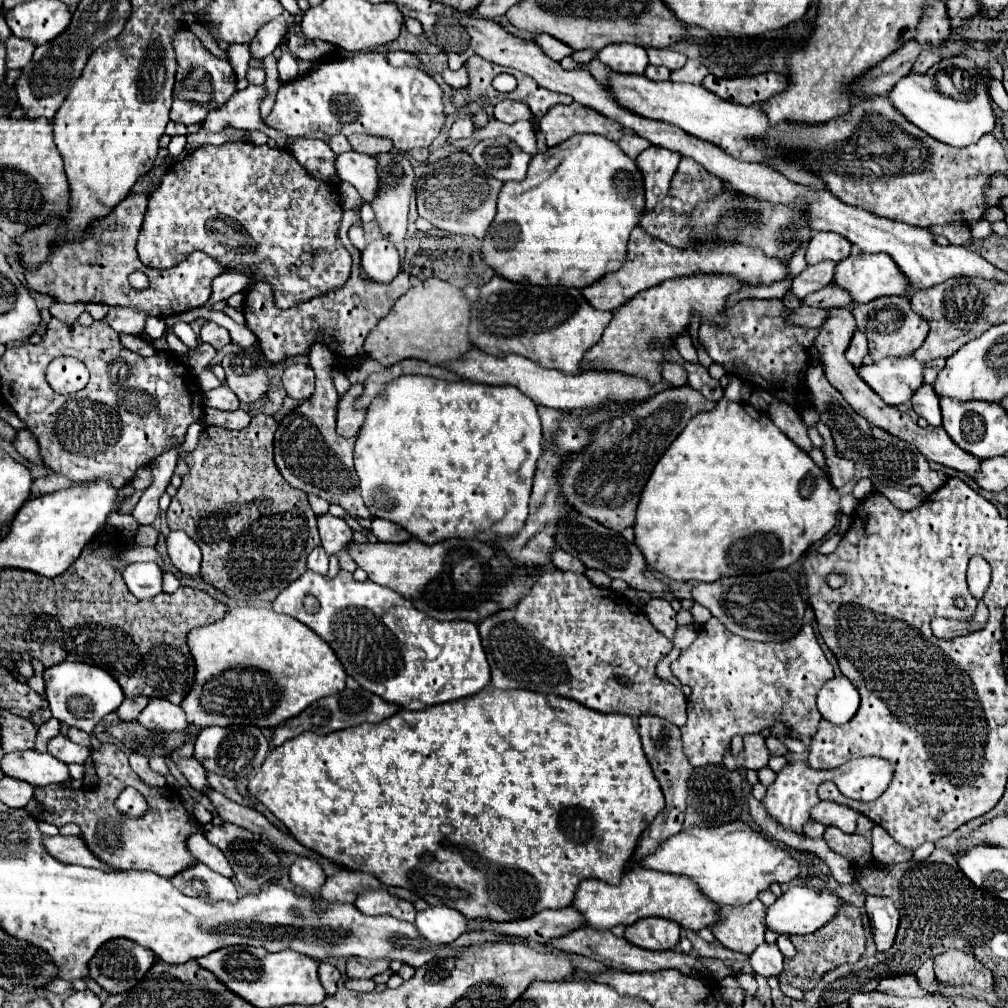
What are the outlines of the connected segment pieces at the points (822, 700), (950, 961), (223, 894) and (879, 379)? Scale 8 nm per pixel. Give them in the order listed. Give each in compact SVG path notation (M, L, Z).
M844 676L828 680L818 692L818 710L824 720L840 726L854 718L860 706L858 690Z
M948 950L934 958L936 978L950 984L974 984L980 990L992 986L992 972L982 962L962 950Z
M194 862L186 870L178 872L176 876L170 878L170 882L186 896L196 896L206 902L238 900L238 892L236 892L236 886L232 884L232 880L210 870L202 862Z
M914 356L886 358L870 366L860 366L862 380L890 406L900 406L924 384L924 364Z

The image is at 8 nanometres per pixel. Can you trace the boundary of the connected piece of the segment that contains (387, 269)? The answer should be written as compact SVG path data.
M386 238L370 242L362 250L362 270L372 282L390 284L390 280L400 272L400 258L394 244Z

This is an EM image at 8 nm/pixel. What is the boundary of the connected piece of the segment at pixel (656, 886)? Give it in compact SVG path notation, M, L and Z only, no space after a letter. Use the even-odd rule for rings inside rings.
M646 868L626 870L620 884L616 886L610 886L596 878L582 880L574 898L576 900L572 902L572 908L576 908L584 916L586 926L590 928L594 926L596 930L610 930L618 924L630 926L636 920L648 918L648 916L662 916L678 922L682 928L700 930L700 928L710 928L716 922L716 914L718 914L718 906L706 900L698 892L696 884L686 876L664 874L664 872L646 870Z

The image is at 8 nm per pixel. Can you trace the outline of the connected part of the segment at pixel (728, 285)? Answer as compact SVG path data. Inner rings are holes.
M690 276L690 278L674 278L666 280L642 294L634 296L628 304L620 306L614 312L612 322L606 326L600 342L588 350L586 354L586 368L608 368L626 374L646 376L650 382L660 380L660 362L662 352L650 348L652 338L660 338L662 342L672 342L670 336L684 332L688 328L688 320L692 312L700 312L702 318L722 324L724 302L730 294L738 292L742 284L732 276Z

